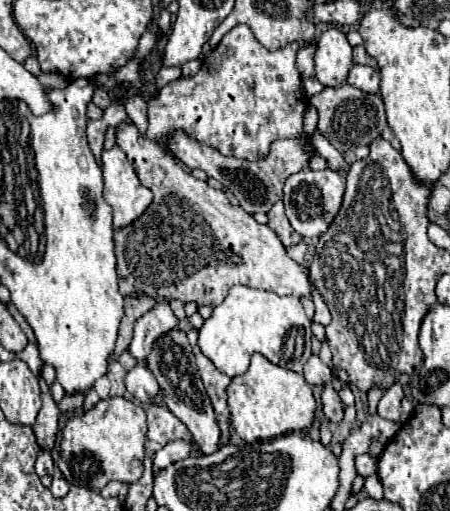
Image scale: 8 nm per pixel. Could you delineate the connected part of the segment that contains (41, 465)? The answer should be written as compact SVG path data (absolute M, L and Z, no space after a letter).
M43 451L43 453L37 457L35 471L37 471L39 477L43 477L43 475L47 475L47 473L53 473L53 457L51 457L51 453Z

